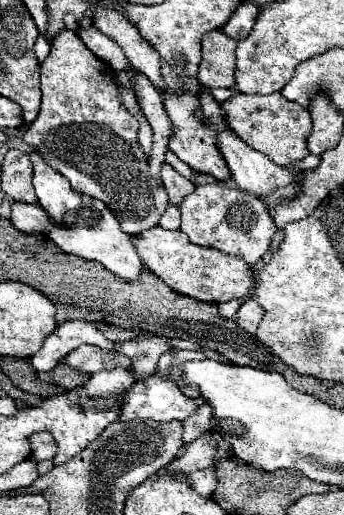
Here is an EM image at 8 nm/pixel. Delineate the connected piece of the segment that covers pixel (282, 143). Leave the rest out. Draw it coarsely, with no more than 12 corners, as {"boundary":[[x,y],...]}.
{"boundary":[[236,94],[226,122],[278,166],[308,156],[312,118],[282,98]]}

